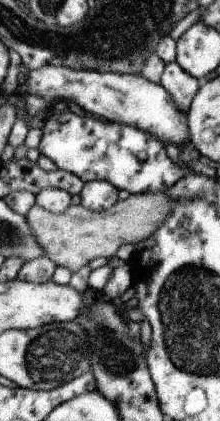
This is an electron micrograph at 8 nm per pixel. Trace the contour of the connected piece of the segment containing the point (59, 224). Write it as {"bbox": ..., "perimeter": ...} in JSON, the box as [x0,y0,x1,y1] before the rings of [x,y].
{"bbox":[25,192,172,273],"perimeter":[[[146,192],[146,194],[132,194],[125,200],[117,201],[110,208],[92,211],[80,204],[70,204],[64,212],[53,214],[34,204],[25,215],[26,224],[36,244],[42,248],[42,254],[55,267],[63,267],[70,273],[78,271],[92,259],[110,259],[123,244],[137,244],[148,238],[164,216],[170,212],[172,202],[170,196],[164,192]]]}

